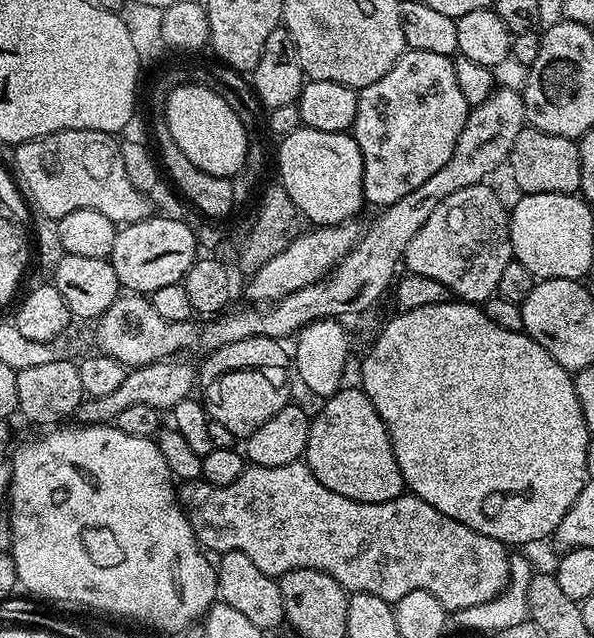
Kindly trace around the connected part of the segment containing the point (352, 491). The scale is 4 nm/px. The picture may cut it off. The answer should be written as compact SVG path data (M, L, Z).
M340 388L338 393L326 398L319 409L319 414L311 417L311 430L309 431L309 443L305 454L305 464L317 475L329 491L337 491L337 495L345 495L354 501L365 503L385 503L389 499L397 499L404 496L405 486L401 467L397 467L393 447L389 439L389 431L373 403L368 399L362 388Z

